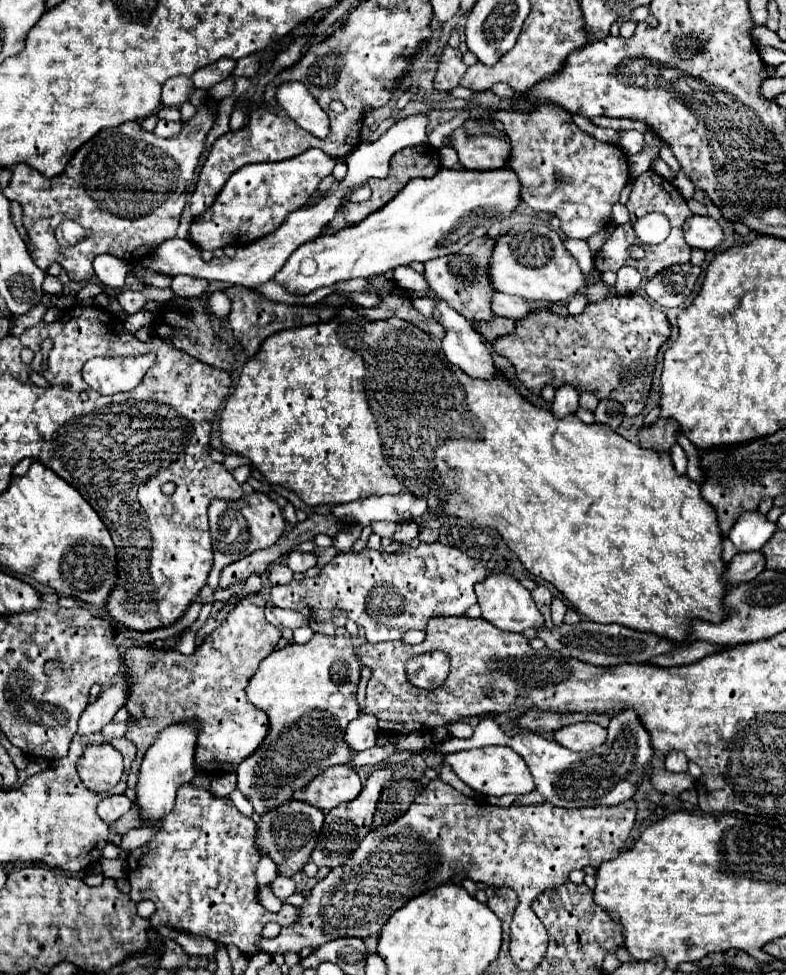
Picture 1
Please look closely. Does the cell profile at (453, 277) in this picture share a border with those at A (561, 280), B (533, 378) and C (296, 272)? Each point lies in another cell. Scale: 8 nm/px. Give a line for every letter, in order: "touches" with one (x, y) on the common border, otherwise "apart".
A: touches (488, 267)
B: apart
C: touches (457, 252)

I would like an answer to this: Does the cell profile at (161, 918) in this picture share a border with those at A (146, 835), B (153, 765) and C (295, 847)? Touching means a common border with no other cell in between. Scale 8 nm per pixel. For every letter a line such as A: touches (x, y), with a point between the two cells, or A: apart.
A: touches (149, 840)
B: touches (174, 801)
C: touches (256, 841)

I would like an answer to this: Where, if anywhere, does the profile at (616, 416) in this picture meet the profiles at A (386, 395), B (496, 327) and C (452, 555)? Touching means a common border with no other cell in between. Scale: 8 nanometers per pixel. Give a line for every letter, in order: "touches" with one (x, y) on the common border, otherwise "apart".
A: touches (606, 425)
B: apart
C: apart

